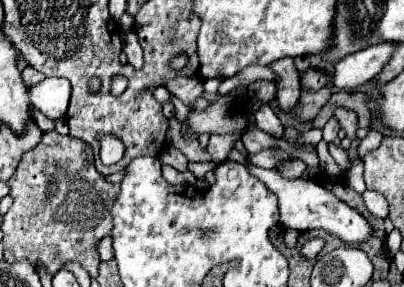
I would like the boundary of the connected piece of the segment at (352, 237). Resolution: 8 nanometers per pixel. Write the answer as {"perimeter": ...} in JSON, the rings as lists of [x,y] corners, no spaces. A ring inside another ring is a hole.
{"perimeter":[[[250,165],[248,171],[258,177],[260,181],[266,183],[266,187],[278,195],[278,207],[280,207],[280,223],[288,229],[296,229],[296,231],[310,231],[310,229],[324,229],[332,235],[336,235],[338,239],[342,239],[344,243],[358,243],[370,237],[370,225],[368,221],[358,215],[358,211],[350,209],[346,203],[342,203],[338,197],[334,197],[330,191],[326,191],[320,183],[314,181],[304,181],[304,179],[282,179],[274,169],[262,169],[256,165]]]}

